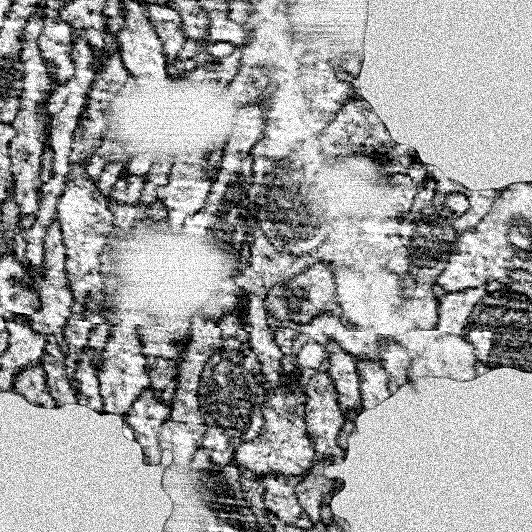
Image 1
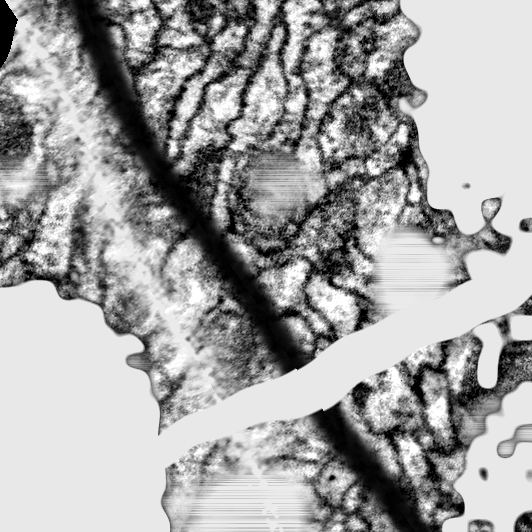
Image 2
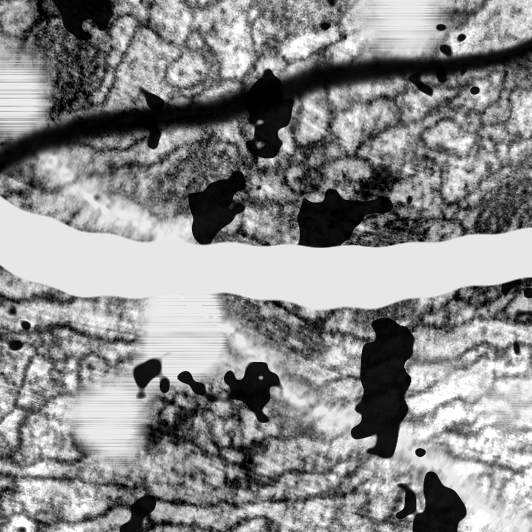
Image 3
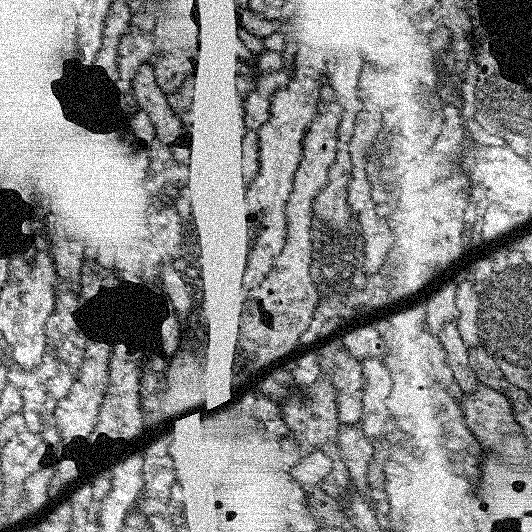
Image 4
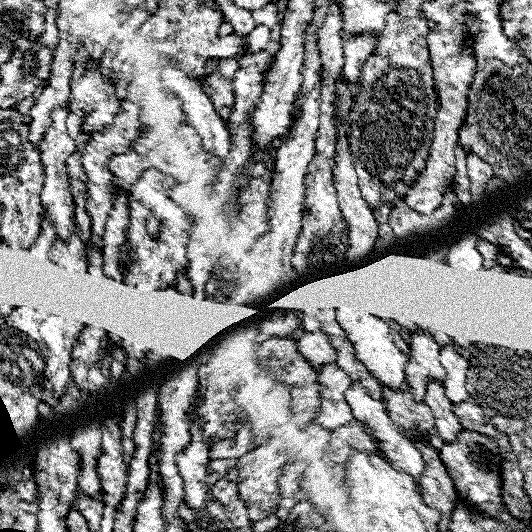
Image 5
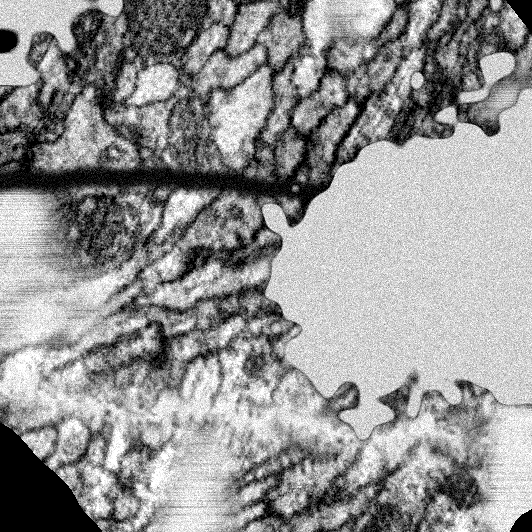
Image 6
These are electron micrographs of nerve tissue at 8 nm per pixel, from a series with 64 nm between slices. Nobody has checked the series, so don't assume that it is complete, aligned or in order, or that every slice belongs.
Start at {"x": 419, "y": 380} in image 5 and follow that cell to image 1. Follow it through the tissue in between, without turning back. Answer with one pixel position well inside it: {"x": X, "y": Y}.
{"x": 429, "y": 237}

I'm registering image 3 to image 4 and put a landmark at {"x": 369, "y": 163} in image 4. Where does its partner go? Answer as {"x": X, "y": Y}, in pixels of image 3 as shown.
{"x": 117, "y": 150}

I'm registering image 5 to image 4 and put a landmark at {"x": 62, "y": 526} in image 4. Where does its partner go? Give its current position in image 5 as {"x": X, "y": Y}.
{"x": 81, "y": 531}

